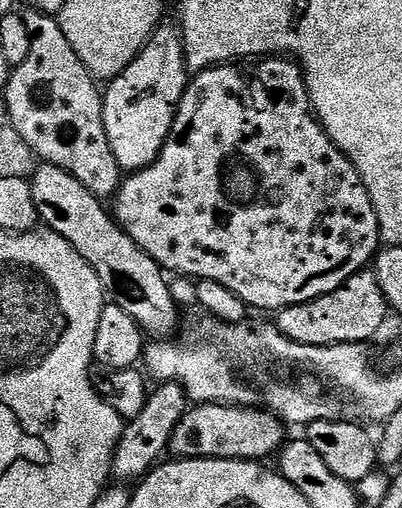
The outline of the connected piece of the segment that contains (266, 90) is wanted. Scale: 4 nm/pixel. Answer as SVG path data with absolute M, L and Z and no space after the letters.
M268 56L257 66L249 70L239 70L236 64L212 66L209 70L199 71L184 89L180 107L176 110L170 136L160 149L156 162L144 170L129 173L121 181L119 190L114 195L114 217L120 227L165 271L173 270L176 274L189 274L192 280L205 278L218 280L226 284L234 296L238 296L253 311L269 310L275 312L314 300L326 292L334 292L350 276L365 269L375 259L381 249L380 225L374 212L374 204L354 168L343 152L328 139L326 132L316 121L312 113L312 104L308 101L308 90L304 86L304 71L295 61L284 56Z

